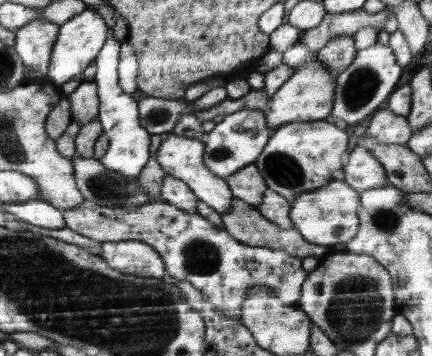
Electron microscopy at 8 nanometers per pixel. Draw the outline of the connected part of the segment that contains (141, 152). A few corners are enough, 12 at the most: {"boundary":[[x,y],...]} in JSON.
{"boundary":[[110,36],[96,59],[108,137],[100,164],[138,178],[150,155],[140,107],[121,90],[121,44]]}

